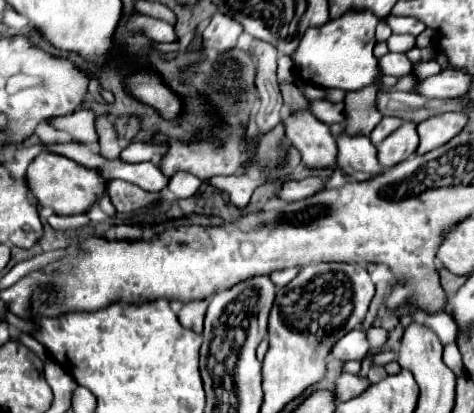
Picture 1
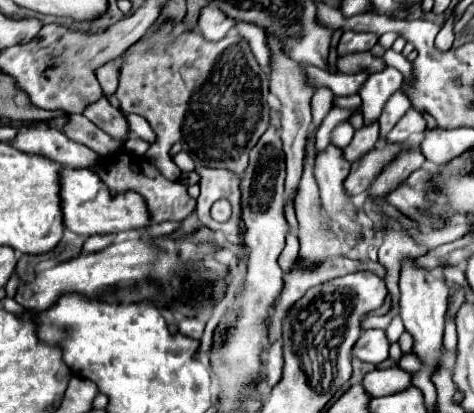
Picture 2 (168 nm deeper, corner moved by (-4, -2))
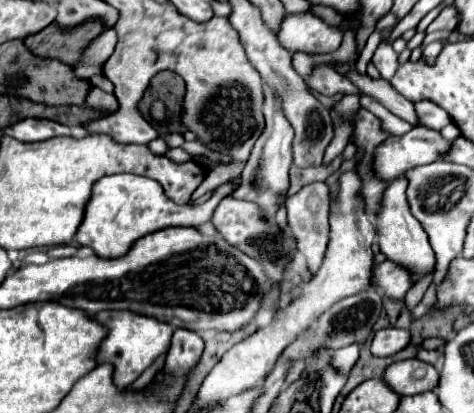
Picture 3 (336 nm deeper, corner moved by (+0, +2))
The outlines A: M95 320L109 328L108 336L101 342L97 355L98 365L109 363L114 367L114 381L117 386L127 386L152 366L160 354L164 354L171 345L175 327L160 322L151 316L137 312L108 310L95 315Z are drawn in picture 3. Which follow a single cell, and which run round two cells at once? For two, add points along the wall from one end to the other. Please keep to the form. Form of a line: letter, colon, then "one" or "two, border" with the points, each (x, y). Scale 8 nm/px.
A: one

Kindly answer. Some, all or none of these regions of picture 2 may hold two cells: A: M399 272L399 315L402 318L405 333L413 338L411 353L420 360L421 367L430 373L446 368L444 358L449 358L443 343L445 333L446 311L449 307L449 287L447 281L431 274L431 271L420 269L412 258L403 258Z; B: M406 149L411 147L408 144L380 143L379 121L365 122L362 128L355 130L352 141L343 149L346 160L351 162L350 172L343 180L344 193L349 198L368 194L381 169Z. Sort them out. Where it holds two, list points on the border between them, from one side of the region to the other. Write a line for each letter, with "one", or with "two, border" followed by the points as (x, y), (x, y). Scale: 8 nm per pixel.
A: one
B: two, border (380, 143), (365, 153), (351, 163)

